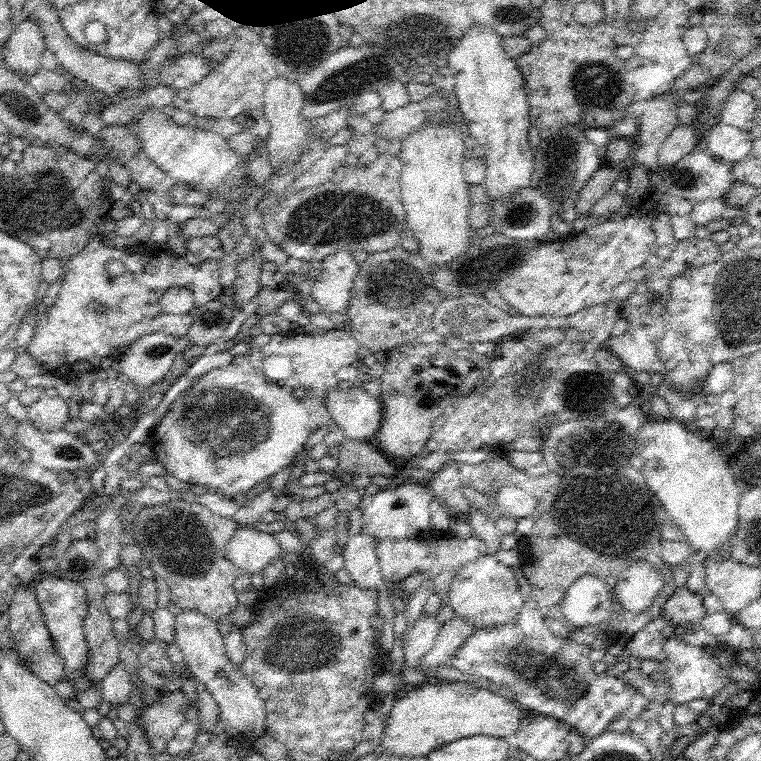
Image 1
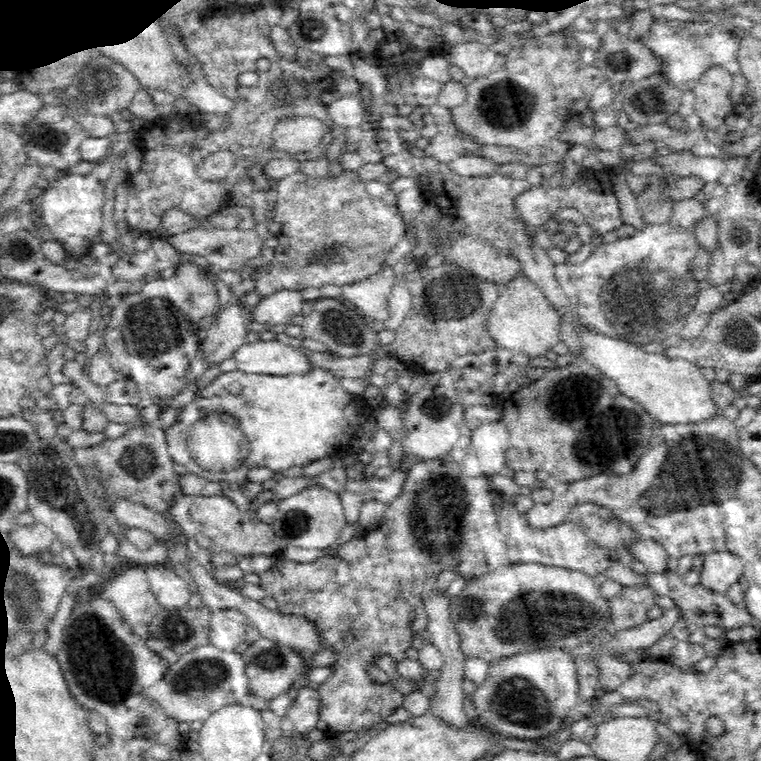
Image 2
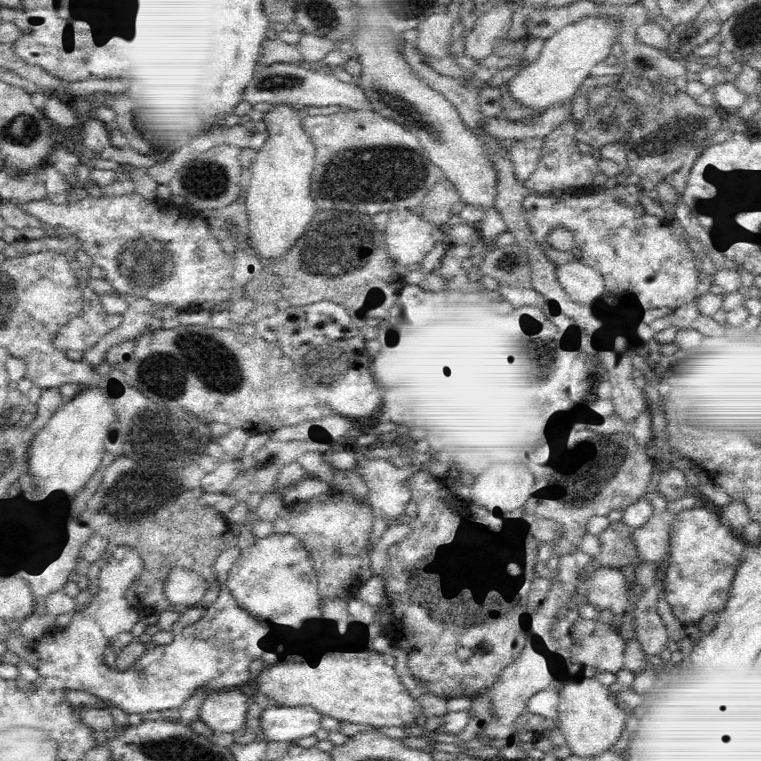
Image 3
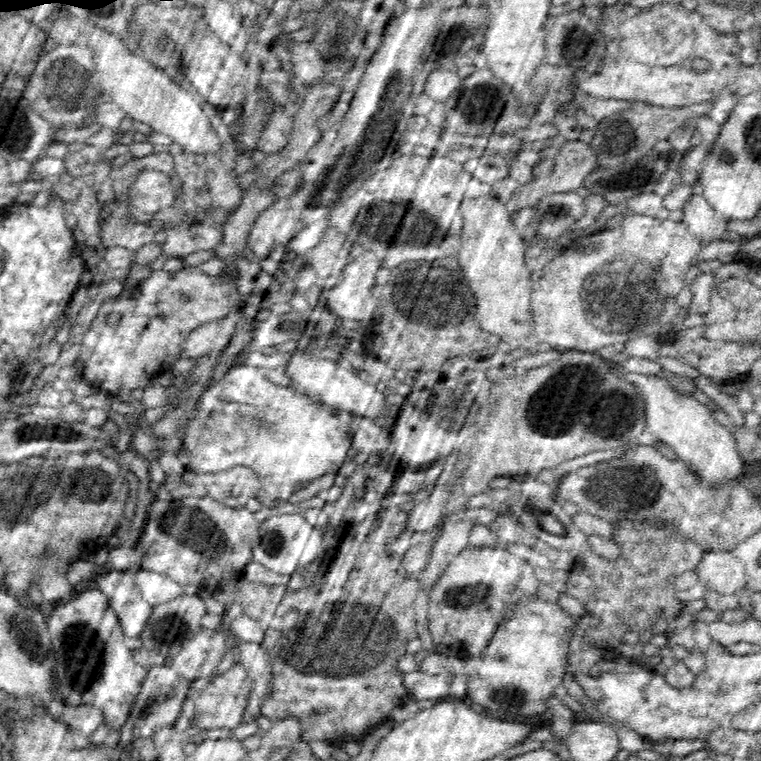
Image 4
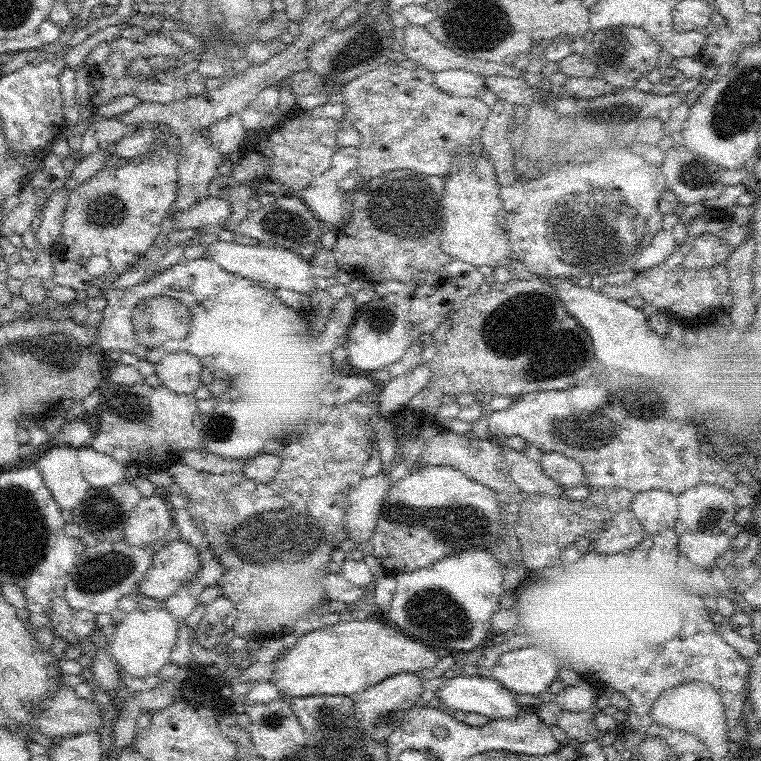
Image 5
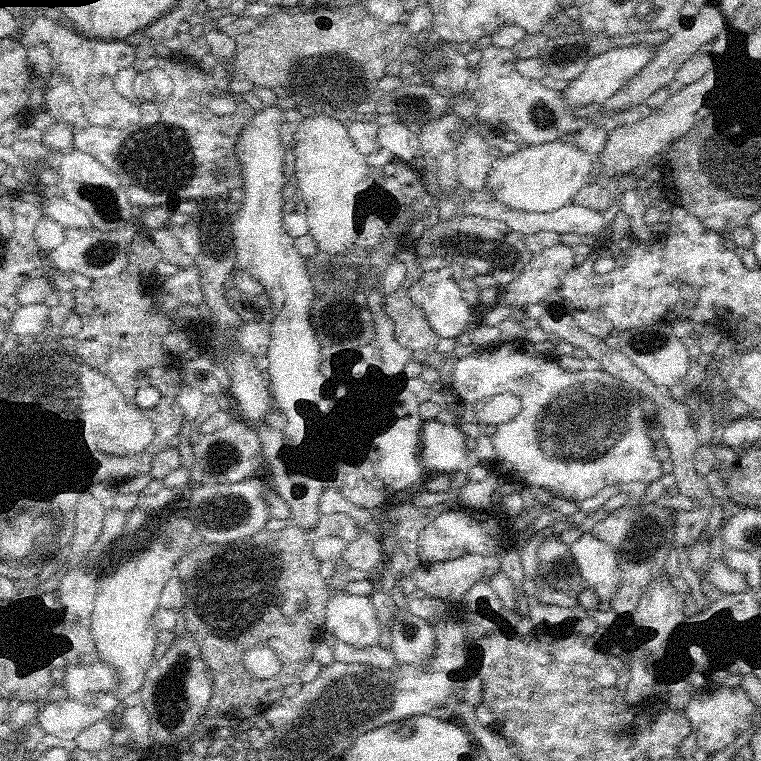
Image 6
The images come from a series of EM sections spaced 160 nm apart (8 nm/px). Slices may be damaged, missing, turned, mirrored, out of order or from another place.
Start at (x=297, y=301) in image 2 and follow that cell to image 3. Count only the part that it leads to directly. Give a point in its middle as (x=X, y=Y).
(x=585, y=285)

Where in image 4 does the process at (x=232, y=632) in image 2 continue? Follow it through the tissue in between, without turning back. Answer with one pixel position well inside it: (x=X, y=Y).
(x=199, y=658)

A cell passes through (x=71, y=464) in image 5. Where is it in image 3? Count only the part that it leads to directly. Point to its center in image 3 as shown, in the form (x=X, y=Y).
(x=652, y=542)

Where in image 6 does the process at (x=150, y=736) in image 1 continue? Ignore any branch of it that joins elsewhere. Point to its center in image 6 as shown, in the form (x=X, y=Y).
(x=719, y=718)

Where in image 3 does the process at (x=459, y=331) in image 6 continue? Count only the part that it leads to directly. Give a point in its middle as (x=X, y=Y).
(x=409, y=238)

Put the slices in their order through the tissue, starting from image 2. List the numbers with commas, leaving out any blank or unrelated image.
2, 5, 4, 3, 1, 6

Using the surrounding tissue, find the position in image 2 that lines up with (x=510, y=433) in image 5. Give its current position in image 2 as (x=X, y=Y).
(x=575, y=515)

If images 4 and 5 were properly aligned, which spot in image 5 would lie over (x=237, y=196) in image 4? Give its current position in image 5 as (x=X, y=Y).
(x=219, y=93)

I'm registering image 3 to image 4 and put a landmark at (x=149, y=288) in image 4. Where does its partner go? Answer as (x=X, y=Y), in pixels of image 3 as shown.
(x=616, y=210)

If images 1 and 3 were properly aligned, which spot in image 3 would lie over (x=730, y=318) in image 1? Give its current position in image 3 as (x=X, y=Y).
(x=9, y=319)

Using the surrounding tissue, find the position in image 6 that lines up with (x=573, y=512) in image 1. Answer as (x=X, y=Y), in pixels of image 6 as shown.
(x=256, y=568)

